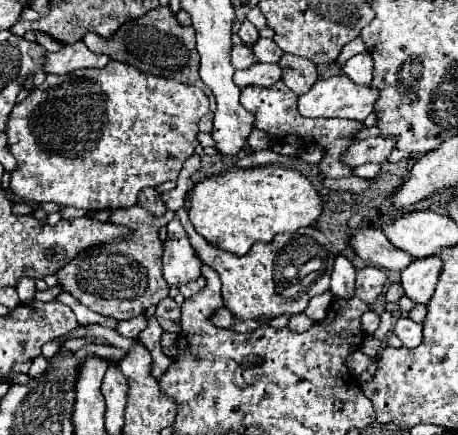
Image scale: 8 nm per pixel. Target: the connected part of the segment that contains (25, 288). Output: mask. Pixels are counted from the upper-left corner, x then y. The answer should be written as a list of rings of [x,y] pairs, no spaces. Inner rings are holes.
[[[20,279],[20,283],[16,283],[16,291],[22,303],[30,303],[34,299],[34,279]]]

